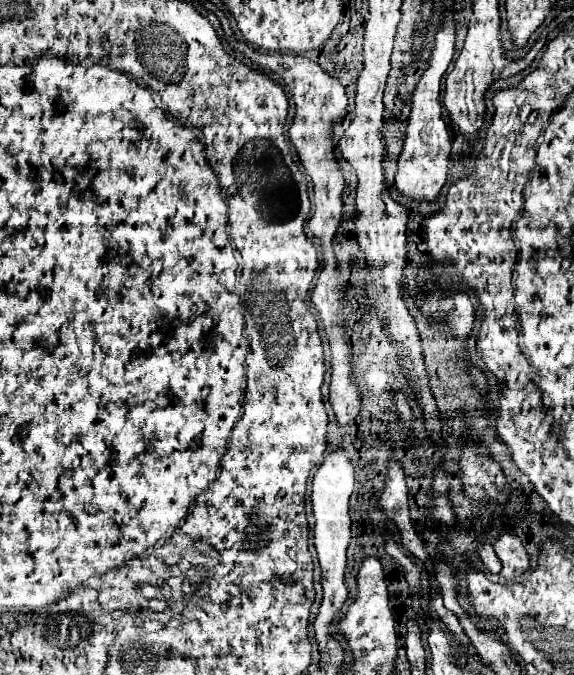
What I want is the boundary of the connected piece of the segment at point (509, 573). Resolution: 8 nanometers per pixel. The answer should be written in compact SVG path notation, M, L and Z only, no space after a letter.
M504 532L496 542L494 542L494 550L496 556L502 562L502 570L500 576L506 580L514 580L520 574L526 572L528 568L528 554L522 546L522 540L514 538L514 534Z

